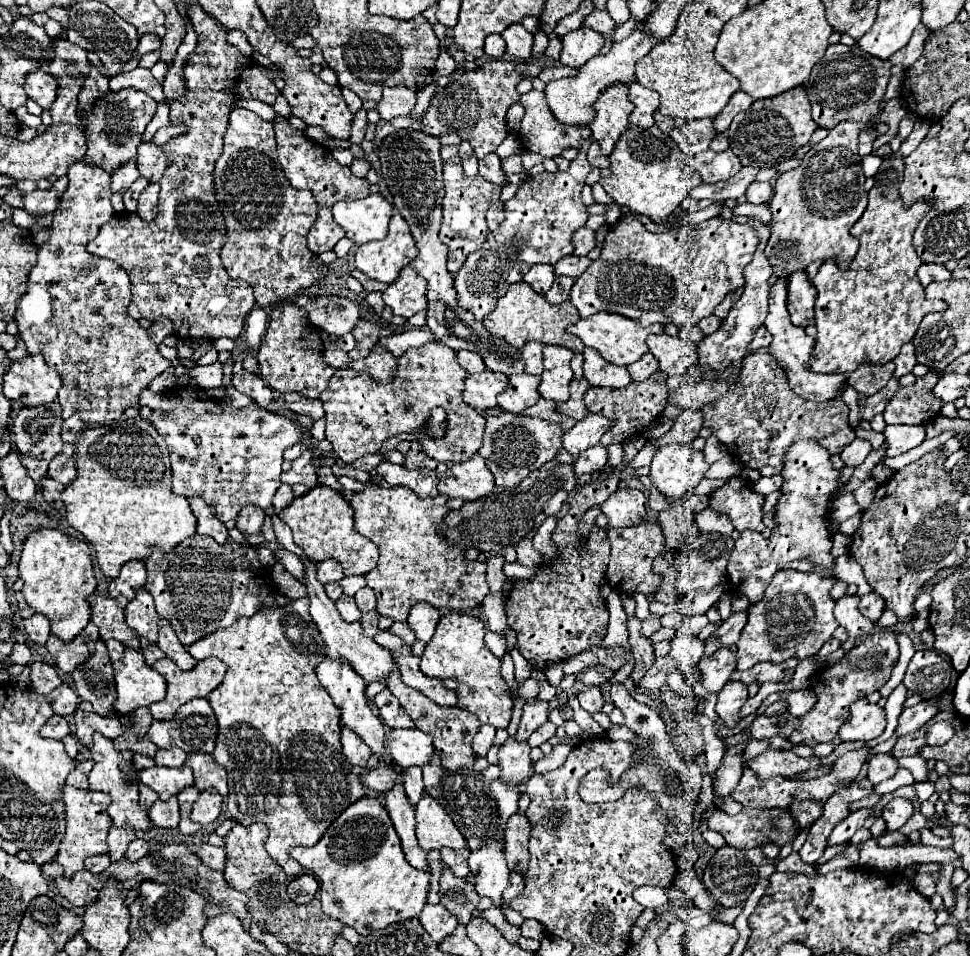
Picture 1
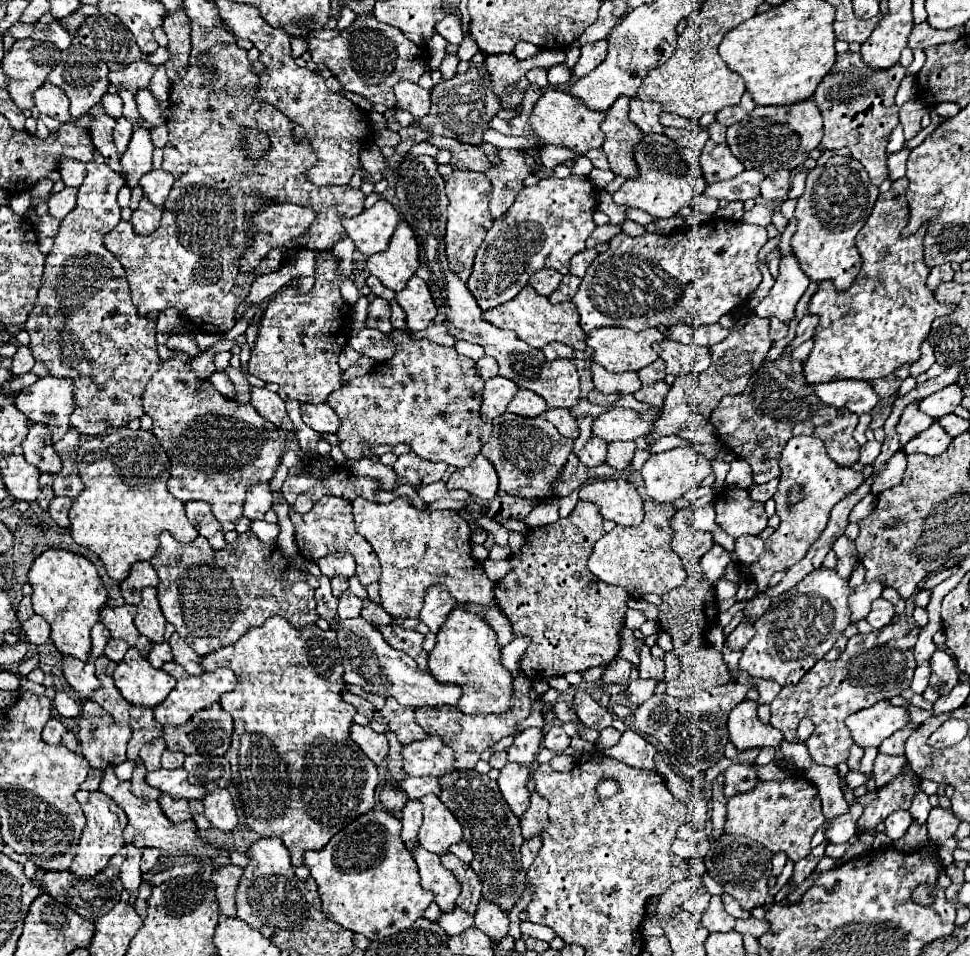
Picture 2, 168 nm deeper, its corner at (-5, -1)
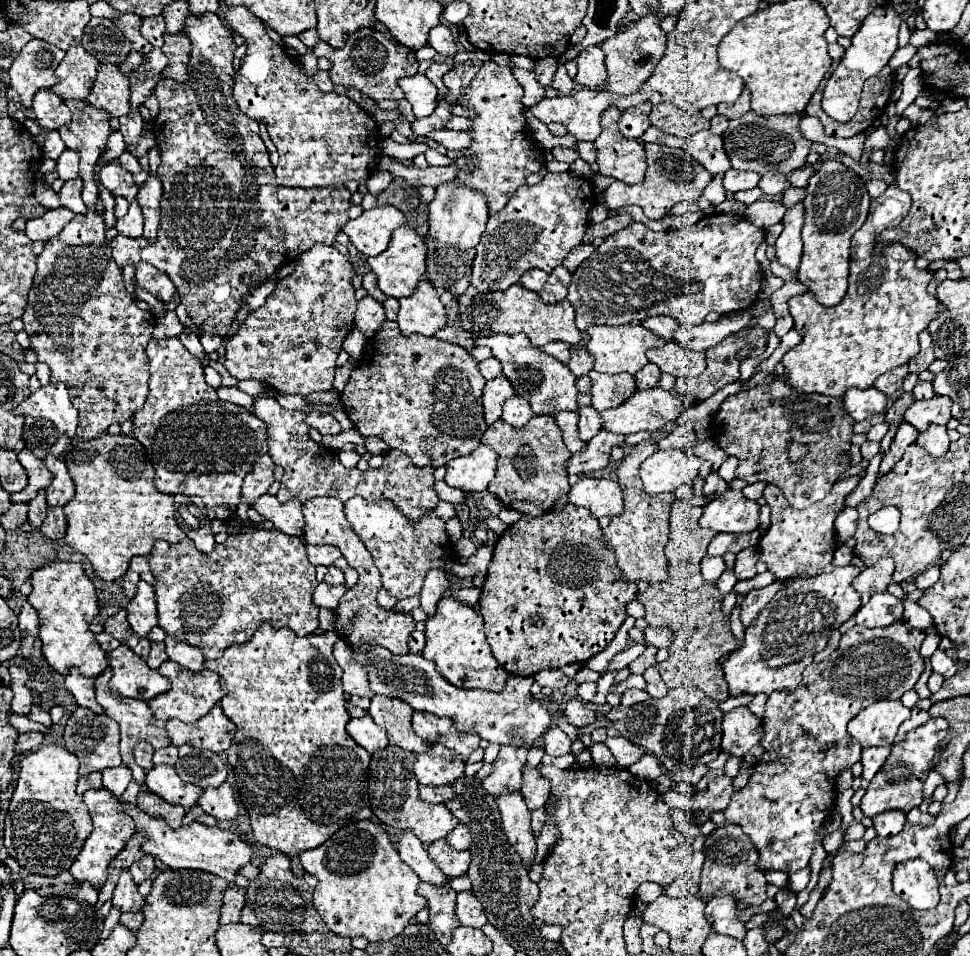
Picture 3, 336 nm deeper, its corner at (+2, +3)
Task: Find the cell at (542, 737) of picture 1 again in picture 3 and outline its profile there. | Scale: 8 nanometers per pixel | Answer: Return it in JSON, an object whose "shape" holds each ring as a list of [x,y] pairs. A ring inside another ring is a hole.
{"shape":[[[551,726],[543,734],[543,748],[551,756],[563,756],[571,752],[571,738],[557,726]]]}

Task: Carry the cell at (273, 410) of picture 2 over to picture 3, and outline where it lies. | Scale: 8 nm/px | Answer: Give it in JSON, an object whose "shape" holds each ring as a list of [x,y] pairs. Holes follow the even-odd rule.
{"shape":[[[257,396],[255,404],[253,404],[253,414],[257,418],[261,418],[267,424],[267,444],[269,444],[269,454],[273,458],[275,464],[279,464],[285,474],[281,478],[281,488],[277,492],[279,502],[287,502],[291,498],[297,498],[303,502],[315,498],[315,496],[333,496],[339,498],[341,502],[347,502],[351,496],[361,496],[369,502],[377,502],[377,500],[393,500],[395,506],[409,518],[409,520],[417,520],[421,518],[425,512],[433,510],[439,502],[437,492],[433,488],[433,468],[425,466],[419,468],[415,466],[407,454],[403,454],[401,450],[389,450],[383,456],[383,466],[381,468],[369,468],[365,472],[361,472],[359,468],[345,468],[335,452],[327,452],[327,448],[315,444],[309,436],[309,426],[303,422],[305,414],[311,408],[317,408],[321,412],[331,413],[332,407],[342,408],[339,400],[330,405],[311,404],[303,410],[285,410],[279,406],[279,402],[271,396]]]}

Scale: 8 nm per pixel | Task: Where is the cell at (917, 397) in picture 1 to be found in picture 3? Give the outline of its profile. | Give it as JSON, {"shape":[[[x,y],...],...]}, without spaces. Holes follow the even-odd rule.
{"shape":[[[901,422],[901,424],[899,424],[897,434],[895,434],[895,438],[893,438],[893,442],[891,442],[891,448],[889,448],[889,452],[883,456],[883,460],[881,460],[881,472],[879,472],[879,476],[887,474],[887,472],[895,466],[895,462],[901,460],[905,448],[917,440],[917,434],[919,434],[919,430],[917,430],[915,426],[911,426],[909,422]]]}

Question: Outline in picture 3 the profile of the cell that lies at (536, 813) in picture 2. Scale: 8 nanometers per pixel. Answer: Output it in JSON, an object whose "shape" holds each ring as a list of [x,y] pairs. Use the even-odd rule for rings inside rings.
{"shape":[[[523,768],[523,784],[521,784],[521,792],[525,796],[527,808],[529,810],[537,810],[543,808],[547,798],[549,798],[549,780],[541,778],[537,774],[537,768]]]}

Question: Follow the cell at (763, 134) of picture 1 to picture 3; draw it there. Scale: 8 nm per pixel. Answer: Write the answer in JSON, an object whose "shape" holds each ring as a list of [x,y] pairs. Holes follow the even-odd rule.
{"shape":[[[749,110],[747,114],[743,114],[741,118],[729,120],[729,128],[723,134],[725,140],[725,152],[731,160],[731,166],[735,170],[751,170],[757,174],[767,174],[769,170],[777,170],[781,174],[789,174],[797,168],[801,168],[807,162],[807,154],[809,154],[809,146],[811,140],[807,140],[801,130],[799,130],[799,122],[801,122],[803,114],[781,114],[781,116],[759,116],[753,110]]]}

